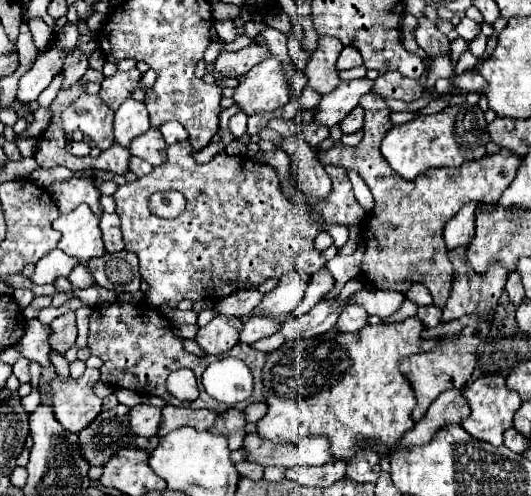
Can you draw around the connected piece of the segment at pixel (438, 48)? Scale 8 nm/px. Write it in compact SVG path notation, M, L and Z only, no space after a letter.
M428 18L420 20L414 34L416 34L418 46L420 46L428 56L442 56L442 54L448 54L448 52L450 52L450 42L448 42L448 38L436 28L436 24L434 24L432 20L428 20Z

